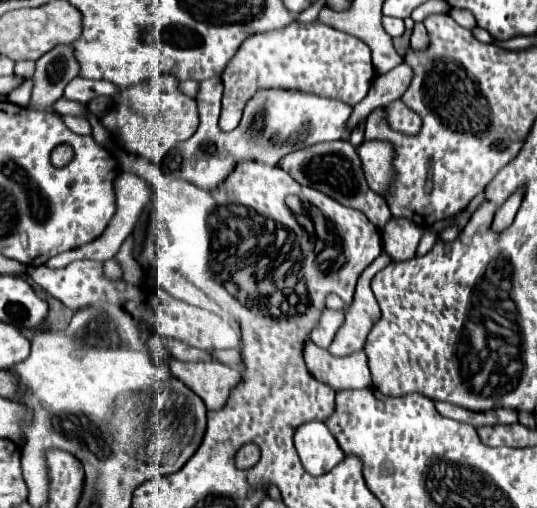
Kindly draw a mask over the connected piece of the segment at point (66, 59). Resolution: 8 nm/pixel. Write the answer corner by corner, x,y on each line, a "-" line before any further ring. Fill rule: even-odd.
60,45
36,61
32,75
32,99
30,107
52,112
51,106
62,97
66,83
78,75
78,63
74,61
70,45

